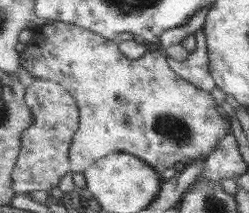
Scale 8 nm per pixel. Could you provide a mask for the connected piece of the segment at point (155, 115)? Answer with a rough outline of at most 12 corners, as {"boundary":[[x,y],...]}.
{"boundary":[[68,22],[20,64],[62,84],[72,173],[111,153],[162,173],[231,133],[211,91]]}

